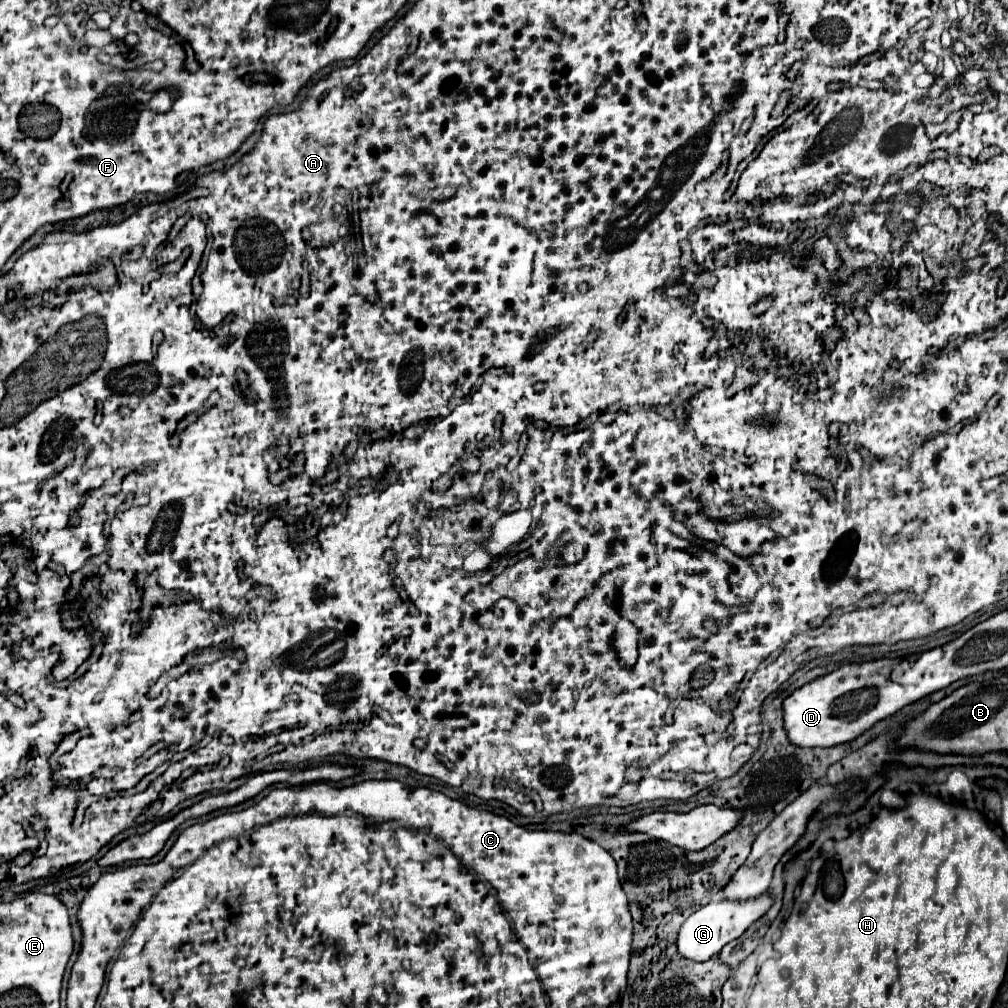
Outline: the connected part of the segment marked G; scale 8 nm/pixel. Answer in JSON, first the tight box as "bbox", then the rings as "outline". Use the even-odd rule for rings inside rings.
{"bbox":[678,892,772,962],"outline":[[[766,892],[764,896],[756,898],[756,900],[744,900],[744,902],[714,902],[714,904],[706,904],[702,908],[698,908],[692,916],[686,918],[686,922],[682,924],[680,932],[678,932],[678,954],[686,960],[694,960],[694,962],[706,962],[712,956],[716,956],[720,952],[720,948],[724,948],[724,944],[736,940],[736,936],[740,936],[752,922],[756,922],[772,904],[770,894]]]}

